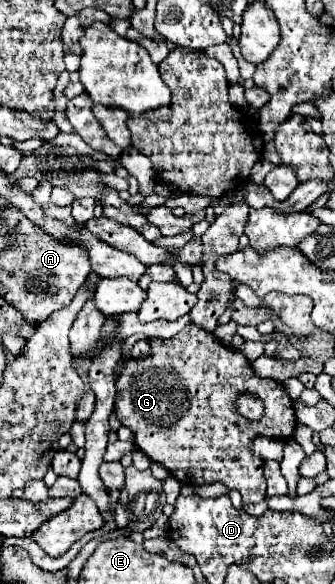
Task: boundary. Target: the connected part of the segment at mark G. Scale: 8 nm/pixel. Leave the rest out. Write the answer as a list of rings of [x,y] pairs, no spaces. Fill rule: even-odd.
[[[192,323],[172,339],[152,339],[150,347],[152,353],[140,361],[130,359],[124,369],[124,381],[116,381],[116,415],[122,425],[134,431],[136,447],[142,449],[152,461],[164,465],[180,483],[196,487],[220,481],[228,489],[240,491],[244,503],[260,503],[266,497],[266,479],[262,471],[264,461],[248,451],[248,443],[258,435],[284,441],[290,439],[296,427],[296,417],[288,393],[280,383],[258,377],[240,353],[224,347],[212,333]],[[238,393],[256,393],[266,405],[264,419],[248,421],[240,417],[234,409],[234,397]]]

